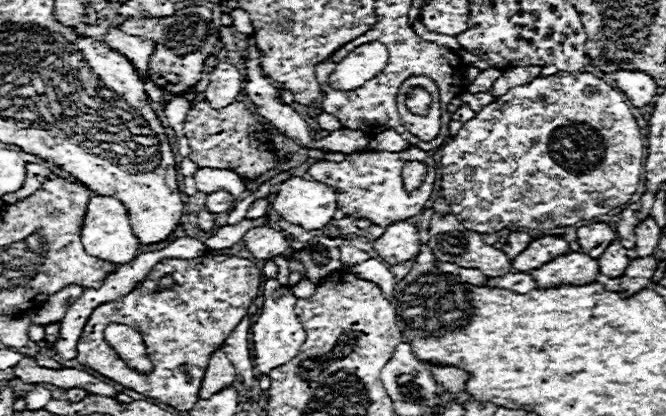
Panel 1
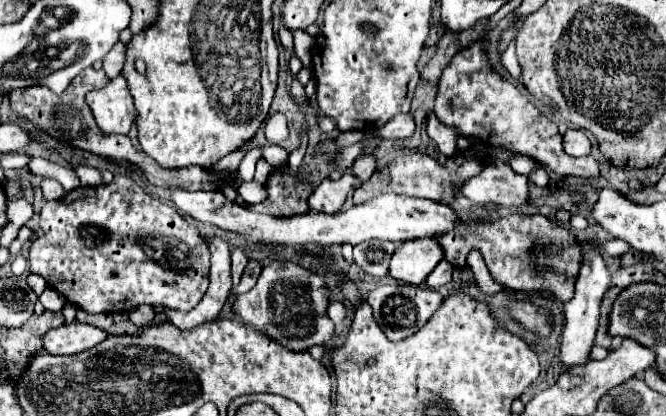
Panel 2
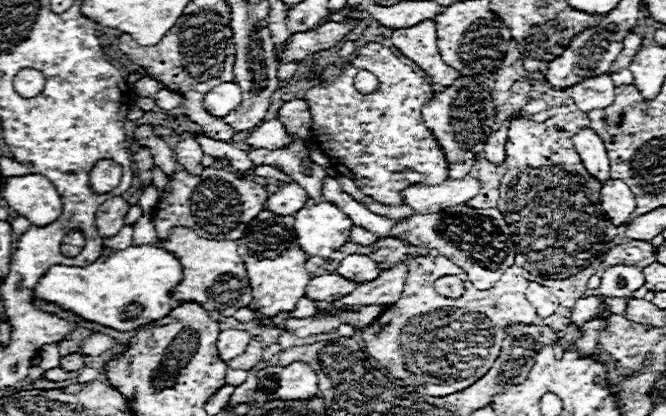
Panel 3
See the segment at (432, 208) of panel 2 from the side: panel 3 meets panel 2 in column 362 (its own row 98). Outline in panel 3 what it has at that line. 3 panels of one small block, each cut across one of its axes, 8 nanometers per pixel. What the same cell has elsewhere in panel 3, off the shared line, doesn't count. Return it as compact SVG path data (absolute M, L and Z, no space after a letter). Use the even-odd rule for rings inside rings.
M222 82L204 94L204 108L208 114L224 118L242 100L242 90L234 82Z

